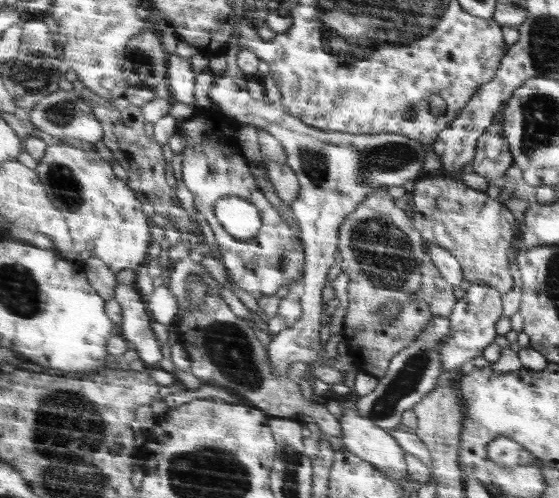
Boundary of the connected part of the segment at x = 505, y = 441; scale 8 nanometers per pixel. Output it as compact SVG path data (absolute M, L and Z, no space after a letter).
M497 437L491 440L486 446L486 451L487 457L499 466L526 466L536 460L535 455L525 450L525 447L507 437Z

